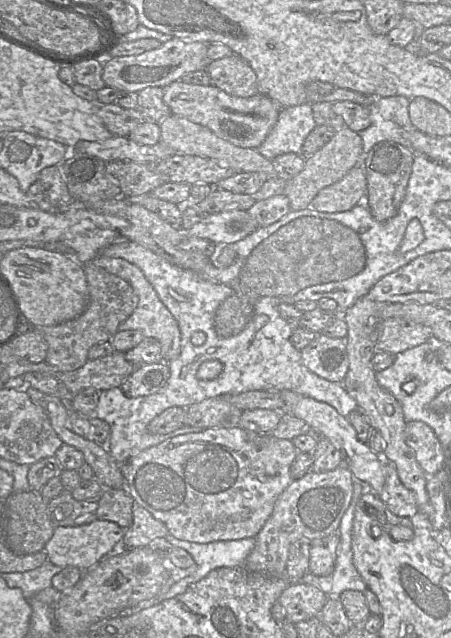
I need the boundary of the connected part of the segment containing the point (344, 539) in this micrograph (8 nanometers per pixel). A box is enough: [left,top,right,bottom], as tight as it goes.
[299,480,368,597]

